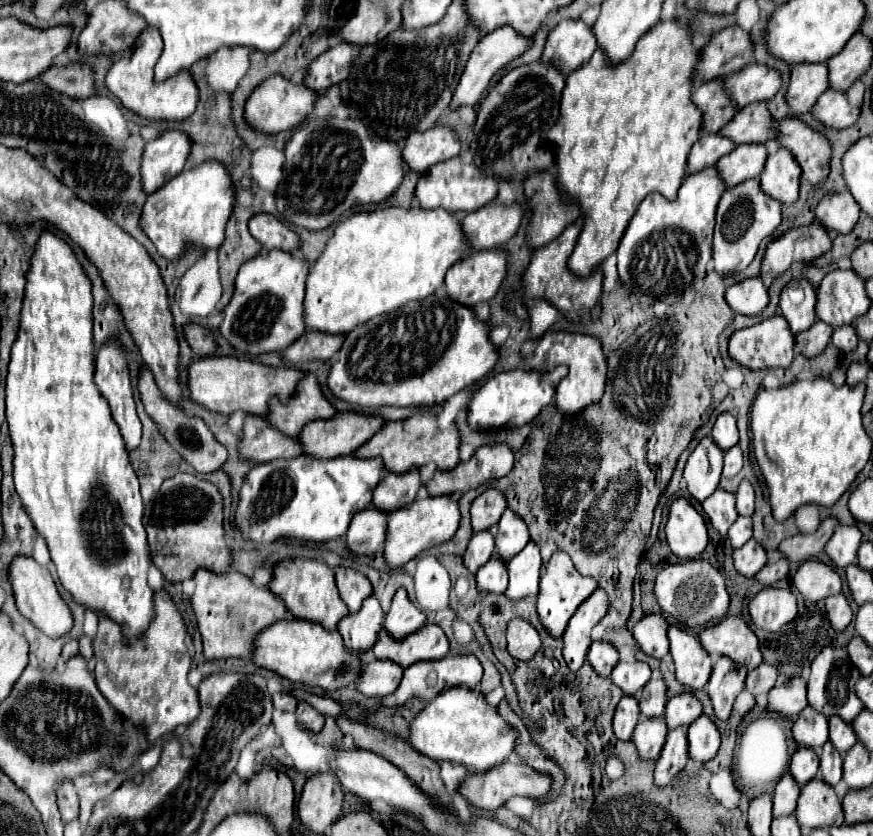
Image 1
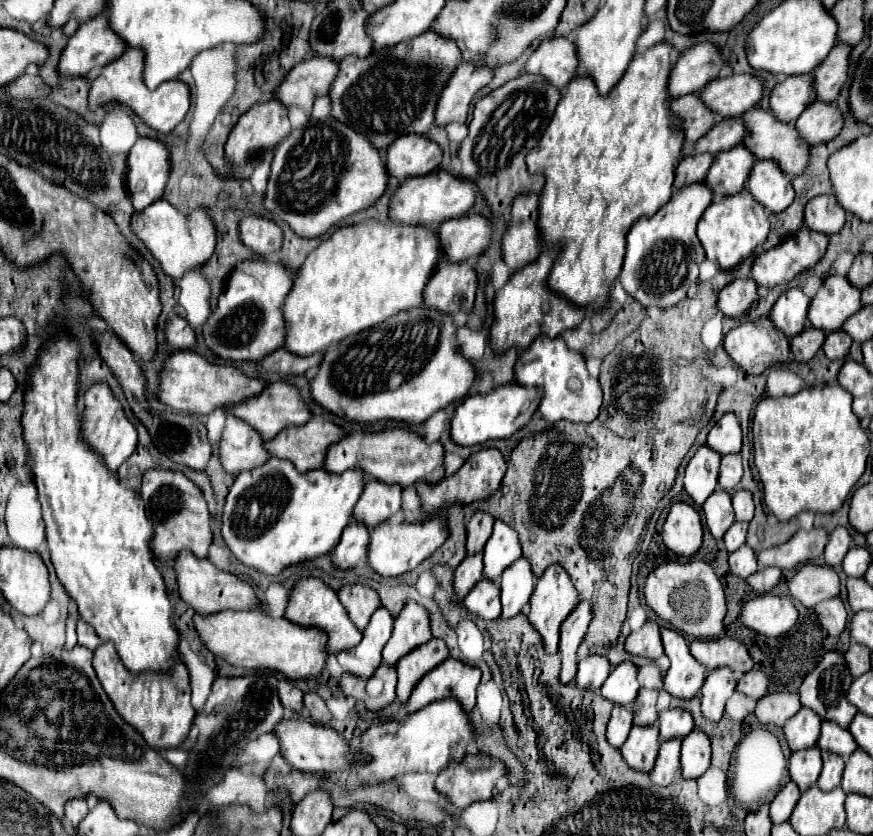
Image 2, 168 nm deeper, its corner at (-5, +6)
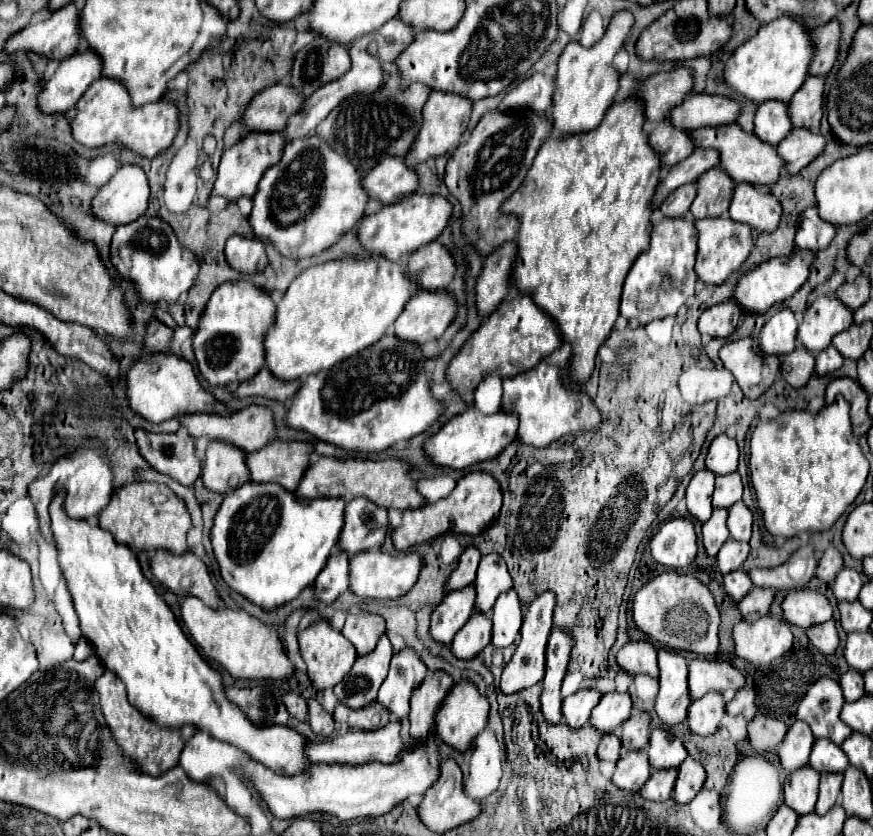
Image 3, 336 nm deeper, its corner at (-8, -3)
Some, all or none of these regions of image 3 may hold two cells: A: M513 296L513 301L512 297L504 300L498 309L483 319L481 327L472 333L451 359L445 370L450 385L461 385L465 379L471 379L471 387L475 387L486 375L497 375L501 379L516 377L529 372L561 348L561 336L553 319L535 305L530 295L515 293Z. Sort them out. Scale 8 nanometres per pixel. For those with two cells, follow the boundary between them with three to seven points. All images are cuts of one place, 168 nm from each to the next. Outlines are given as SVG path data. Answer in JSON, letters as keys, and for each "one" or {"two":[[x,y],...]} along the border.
{"A":"one"}

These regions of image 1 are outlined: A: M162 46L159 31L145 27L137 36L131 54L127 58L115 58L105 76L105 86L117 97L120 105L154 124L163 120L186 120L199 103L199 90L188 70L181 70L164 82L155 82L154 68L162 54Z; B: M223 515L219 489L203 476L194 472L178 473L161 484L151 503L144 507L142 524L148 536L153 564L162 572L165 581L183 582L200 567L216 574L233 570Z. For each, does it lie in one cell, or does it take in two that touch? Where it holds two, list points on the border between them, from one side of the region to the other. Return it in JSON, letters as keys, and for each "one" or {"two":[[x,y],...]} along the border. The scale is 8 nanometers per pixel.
{"A":"one","B":"one"}

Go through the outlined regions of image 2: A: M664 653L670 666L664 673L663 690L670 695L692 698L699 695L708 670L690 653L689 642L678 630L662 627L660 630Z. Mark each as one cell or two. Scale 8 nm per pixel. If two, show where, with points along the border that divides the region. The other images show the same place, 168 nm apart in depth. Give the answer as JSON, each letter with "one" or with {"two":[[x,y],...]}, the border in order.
{"A":"one"}

